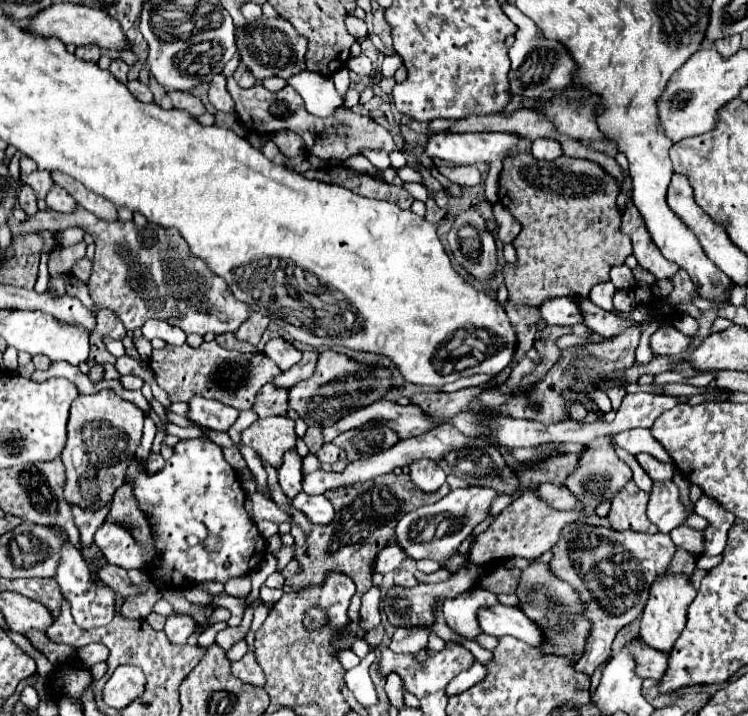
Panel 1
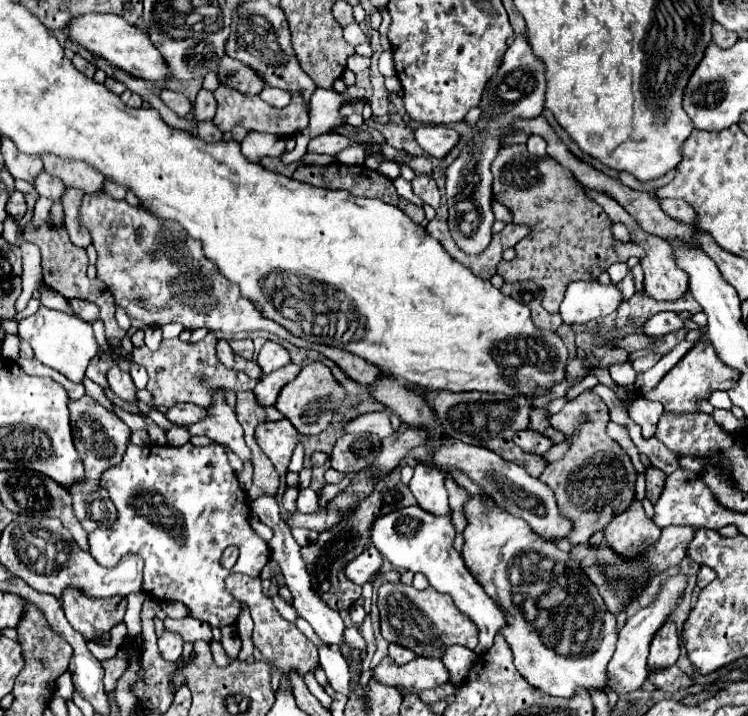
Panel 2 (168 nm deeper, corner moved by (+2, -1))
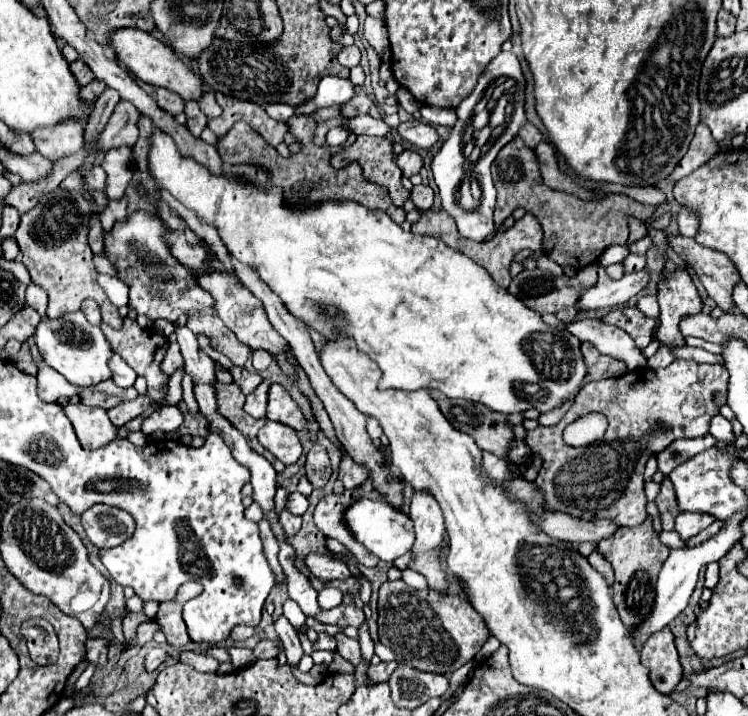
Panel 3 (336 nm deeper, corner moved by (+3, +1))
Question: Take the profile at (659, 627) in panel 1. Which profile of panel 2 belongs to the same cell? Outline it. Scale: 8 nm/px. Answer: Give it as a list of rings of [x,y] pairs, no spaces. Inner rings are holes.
[[[664,623],[660,631],[656,631],[652,643],[650,643],[650,655],[648,655],[648,671],[660,671],[666,667],[672,667],[680,655],[678,645],[678,633],[674,623]]]

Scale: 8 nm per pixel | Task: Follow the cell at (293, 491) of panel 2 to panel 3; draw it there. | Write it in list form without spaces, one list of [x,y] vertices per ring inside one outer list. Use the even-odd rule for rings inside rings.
[[[287,509],[281,511],[279,521],[281,521],[281,527],[285,529],[285,535],[287,535],[287,537],[295,535],[295,533],[299,531],[299,527],[301,527],[301,517],[297,517],[297,515],[293,515],[293,513],[287,513]]]

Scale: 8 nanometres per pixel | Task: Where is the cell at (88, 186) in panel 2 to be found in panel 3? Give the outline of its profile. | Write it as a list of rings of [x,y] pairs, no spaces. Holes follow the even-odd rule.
[[[67,121],[67,125],[59,125],[59,129],[43,129],[31,137],[37,151],[53,163],[83,149],[83,125],[75,125],[75,121]]]

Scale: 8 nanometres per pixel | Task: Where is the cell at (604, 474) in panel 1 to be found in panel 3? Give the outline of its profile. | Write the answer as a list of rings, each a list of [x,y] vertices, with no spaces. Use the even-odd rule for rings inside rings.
[[[675,359],[665,369],[635,369],[635,373],[627,373],[623,377],[615,379],[601,379],[587,383],[575,397],[573,407],[565,413],[565,417],[553,425],[529,431],[525,441],[531,445],[533,453],[539,453],[543,457],[543,467],[535,479],[539,487],[545,491],[545,501],[551,509],[559,509],[565,513],[571,513],[579,519],[609,519],[615,525],[639,525],[643,523],[643,517],[647,517],[645,505],[647,497],[643,493],[643,469],[645,461],[653,453],[657,455],[663,451],[671,441],[681,437],[699,437],[709,431],[709,419],[719,413],[719,407],[727,401],[727,381],[729,373],[723,365],[707,365],[707,363],[695,363],[685,359]],[[591,411],[599,411],[607,417],[609,427],[605,431],[605,437],[601,441],[595,441],[593,445],[585,447],[571,447],[563,441],[561,433],[565,425],[575,421],[577,417],[583,417]]]

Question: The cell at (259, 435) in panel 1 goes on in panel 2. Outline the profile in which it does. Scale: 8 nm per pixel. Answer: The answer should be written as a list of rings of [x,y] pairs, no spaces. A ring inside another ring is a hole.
[[[288,419],[276,423],[262,423],[256,427],[256,441],[260,449],[270,457],[280,475],[286,473],[294,447],[298,445],[298,431]]]

